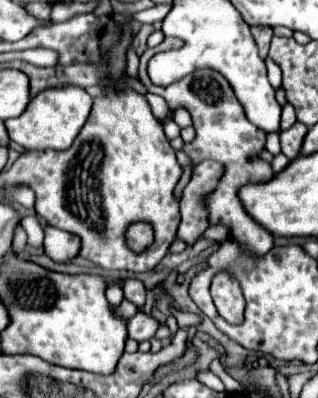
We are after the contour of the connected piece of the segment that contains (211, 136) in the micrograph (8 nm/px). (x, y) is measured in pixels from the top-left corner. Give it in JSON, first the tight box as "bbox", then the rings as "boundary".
{"bbox":[139,38,273,254],"boundary":[[[165,38],[159,46],[149,48],[141,54],[141,66],[139,66],[139,80],[147,86],[147,90],[151,94],[163,96],[167,100],[167,104],[172,111],[177,108],[187,108],[187,112],[193,116],[193,126],[195,126],[196,137],[191,144],[183,146],[185,154],[193,160],[193,164],[199,164],[201,160],[217,160],[221,164],[225,164],[225,176],[221,178],[221,184],[217,188],[217,192],[213,192],[213,196],[209,196],[209,220],[211,224],[225,224],[231,232],[231,238],[241,240],[241,244],[245,248],[249,248],[249,252],[253,254],[265,254],[273,248],[273,234],[269,230],[265,230],[261,224],[257,224],[243,208],[241,200],[239,200],[239,188],[243,188],[245,184],[261,184],[261,182],[269,182],[273,178],[271,166],[263,160],[257,160],[255,154],[259,154],[265,146],[265,132],[261,132],[259,128],[255,128],[247,116],[245,110],[241,106],[241,102],[235,98],[233,88],[229,86],[229,82],[215,70],[209,68],[201,68],[195,70],[193,74],[169,84],[169,86],[155,86],[149,76],[147,76],[147,62],[153,54],[161,52],[161,50],[173,50],[173,48],[181,48],[181,40],[177,38]]]}

